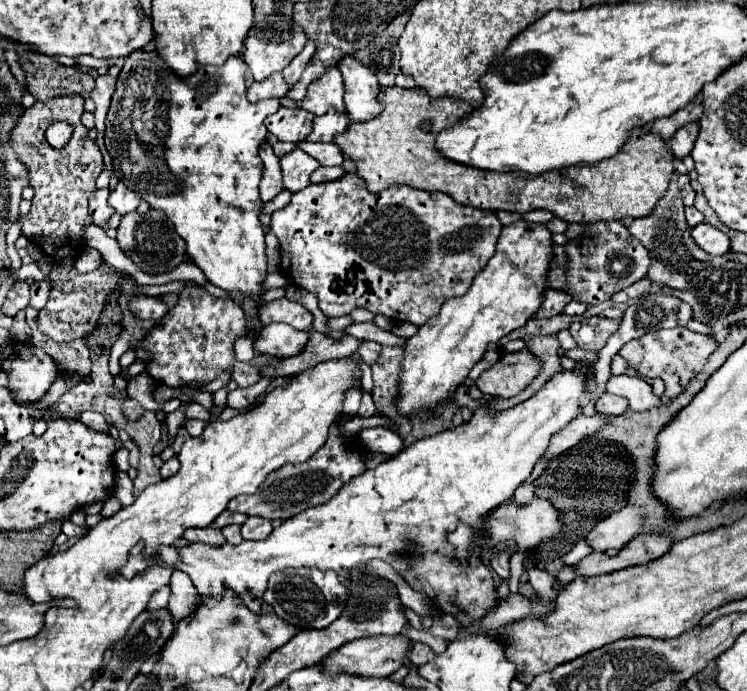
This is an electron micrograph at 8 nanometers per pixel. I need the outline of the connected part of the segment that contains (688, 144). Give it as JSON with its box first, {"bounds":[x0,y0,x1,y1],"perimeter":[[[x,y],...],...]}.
{"bounds":[668,123,698,159],"perimeter":[[[690,123],[690,125],[684,125],[682,129],[678,129],[678,133],[674,133],[674,137],[668,143],[672,155],[676,159],[684,159],[686,155],[690,155],[696,135],[698,135],[698,123]]]}

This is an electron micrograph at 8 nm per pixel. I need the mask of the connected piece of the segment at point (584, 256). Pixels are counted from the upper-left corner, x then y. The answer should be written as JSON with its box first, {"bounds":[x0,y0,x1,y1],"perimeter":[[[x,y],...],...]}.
{"bounds":[564,221,650,305],"perimeter":[[[604,221],[592,223],[580,233],[576,239],[564,245],[568,255],[568,269],[566,269],[566,293],[580,303],[598,305],[610,299],[620,289],[630,287],[632,283],[640,281],[648,273],[650,257],[644,245],[620,223],[620,221]]]}

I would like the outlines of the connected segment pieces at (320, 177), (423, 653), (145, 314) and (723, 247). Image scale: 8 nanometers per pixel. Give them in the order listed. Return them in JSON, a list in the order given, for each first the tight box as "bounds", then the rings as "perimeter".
[{"bounds":[310,167,344,183],"perimeter":[[[318,167],[312,173],[310,181],[312,183],[324,183],[324,181],[334,181],[334,179],[338,179],[342,175],[344,175],[344,169],[342,167]]]},{"bounds":[410,643,436,665],"perimeter":[[[414,643],[414,653],[410,653],[410,661],[412,661],[412,663],[424,665],[424,663],[428,663],[428,661],[434,661],[434,657],[436,657],[436,653],[434,653],[428,645],[424,645],[424,643]]]},{"bounds":[130,297,166,319],"perimeter":[[[138,297],[130,303],[130,311],[138,317],[138,319],[160,319],[166,313],[166,305],[156,299],[156,297]]]},{"bounds":[692,223,730,255],"perimeter":[[[700,223],[700,225],[692,227],[692,237],[710,255],[722,255],[722,253],[730,251],[728,235],[708,223]]]}]

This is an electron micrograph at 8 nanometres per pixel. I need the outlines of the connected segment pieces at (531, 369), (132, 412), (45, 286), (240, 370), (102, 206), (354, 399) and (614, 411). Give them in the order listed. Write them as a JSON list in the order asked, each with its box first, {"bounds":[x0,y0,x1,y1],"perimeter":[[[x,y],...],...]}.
[{"bounds":[474,351,540,397],"perimeter":[[[528,351],[504,353],[500,361],[492,365],[492,369],[484,371],[476,379],[474,385],[484,395],[512,397],[536,377],[538,369],[540,369],[540,363]]]},{"bounds":[122,399,144,419],"perimeter":[[[130,399],[124,401],[122,409],[124,409],[124,415],[126,415],[128,419],[138,419],[138,417],[144,413],[144,409],[142,409],[136,401],[130,401]]]},{"bounds":[29,281,51,310],"perimeter":[[[36,281],[30,288],[29,306],[41,310],[46,305],[51,289],[50,281]]]},{"bounds":[232,363,262,387],"perimeter":[[[236,363],[232,369],[232,379],[238,383],[238,387],[250,387],[258,383],[262,377],[262,369],[254,363]]]},{"bounds":[90,189,114,225],"perimeter":[[[102,189],[90,197],[90,215],[92,215],[94,225],[104,225],[114,215],[114,209],[110,209],[106,203],[108,193],[110,193],[108,189]]]},{"bounds":[344,389,360,415],"perimeter":[[[350,389],[346,395],[344,395],[344,413],[346,415],[356,415],[358,407],[360,407],[360,391],[358,389]]]},{"bounds":[596,393,628,415],"perimeter":[[[602,393],[596,399],[596,411],[606,413],[606,415],[624,415],[628,411],[628,401],[612,393]]]}]

